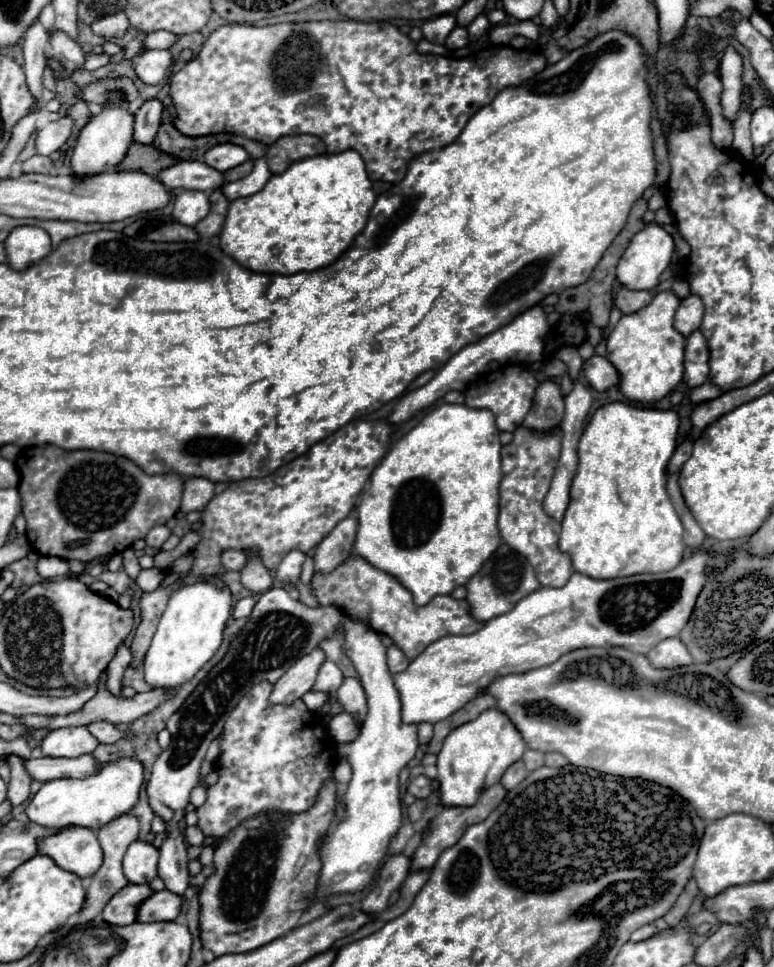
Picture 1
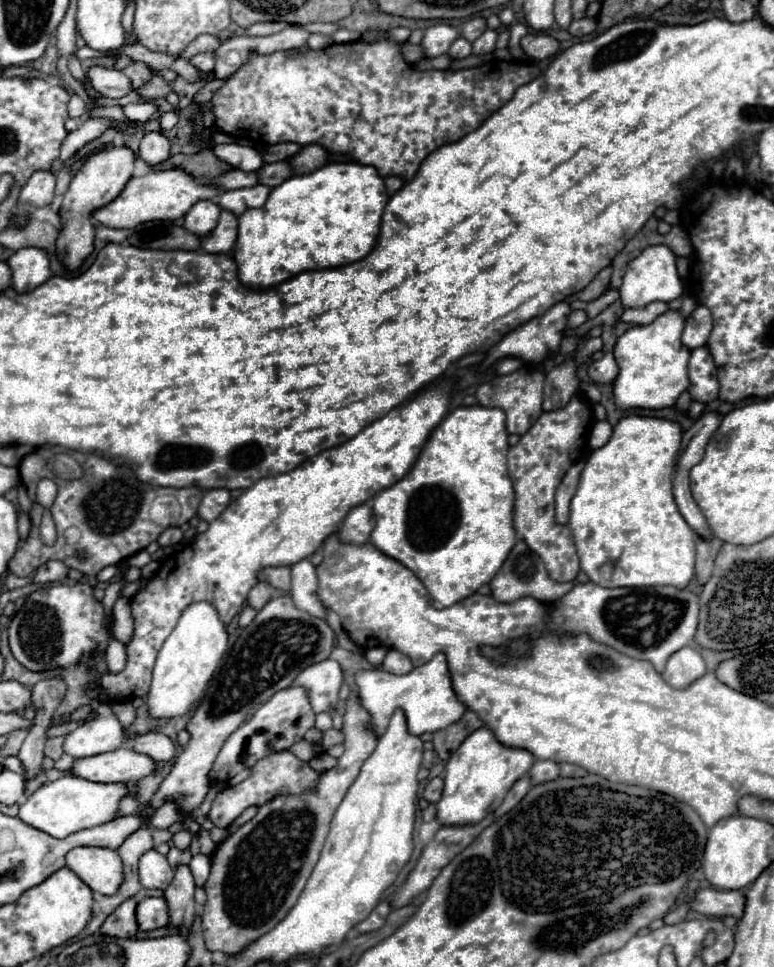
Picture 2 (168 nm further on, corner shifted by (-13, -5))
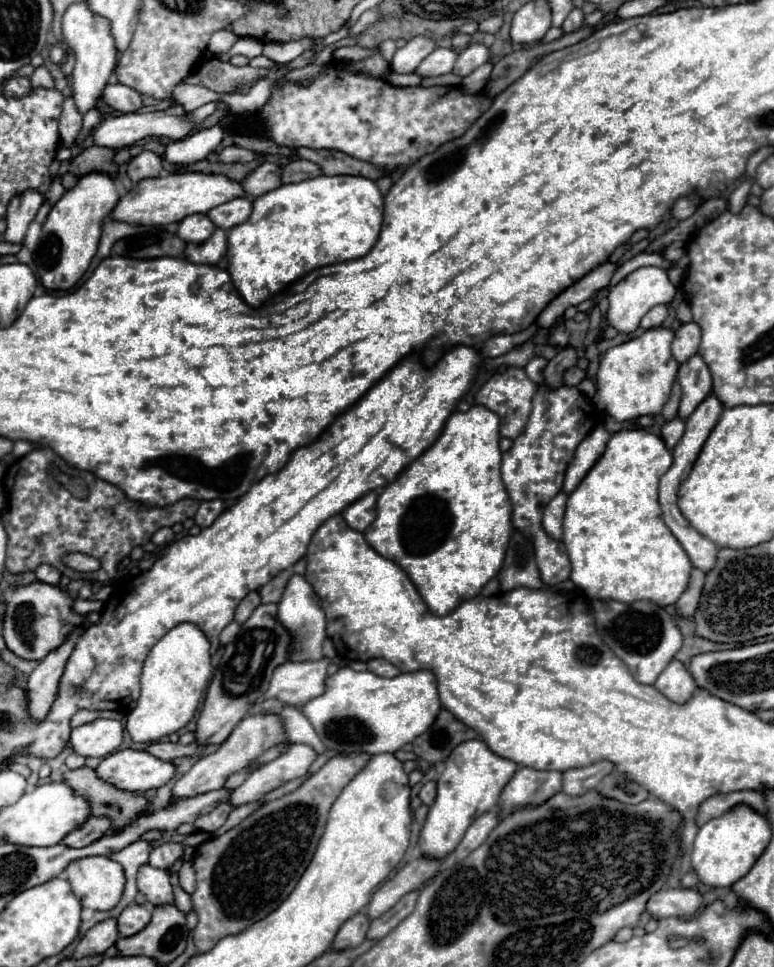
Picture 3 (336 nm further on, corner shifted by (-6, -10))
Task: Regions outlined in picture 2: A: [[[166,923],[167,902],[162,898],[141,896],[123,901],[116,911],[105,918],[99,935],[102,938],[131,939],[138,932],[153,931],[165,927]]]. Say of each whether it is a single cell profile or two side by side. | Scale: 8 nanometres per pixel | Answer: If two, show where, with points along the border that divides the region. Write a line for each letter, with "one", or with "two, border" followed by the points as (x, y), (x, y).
A: two, border (138, 899), (134, 909), (134, 916), (139, 931)

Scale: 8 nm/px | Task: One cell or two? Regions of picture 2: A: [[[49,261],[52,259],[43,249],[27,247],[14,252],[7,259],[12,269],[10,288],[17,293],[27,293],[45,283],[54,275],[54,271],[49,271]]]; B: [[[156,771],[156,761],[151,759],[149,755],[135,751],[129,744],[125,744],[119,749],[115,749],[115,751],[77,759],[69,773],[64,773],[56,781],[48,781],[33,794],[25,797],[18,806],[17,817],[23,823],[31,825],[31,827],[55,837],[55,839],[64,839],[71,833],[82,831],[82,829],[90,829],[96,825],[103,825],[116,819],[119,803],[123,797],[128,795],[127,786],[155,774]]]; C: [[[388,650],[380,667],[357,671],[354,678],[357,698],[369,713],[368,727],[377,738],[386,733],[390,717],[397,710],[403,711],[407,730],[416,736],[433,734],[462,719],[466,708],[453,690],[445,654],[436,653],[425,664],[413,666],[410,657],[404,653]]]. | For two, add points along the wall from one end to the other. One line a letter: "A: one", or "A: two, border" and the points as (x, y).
A: one
B: two, border (70, 772), (97, 782), (121, 782), (127, 785)
C: two, border (379, 667), (395, 674), (404, 674), (414, 667)

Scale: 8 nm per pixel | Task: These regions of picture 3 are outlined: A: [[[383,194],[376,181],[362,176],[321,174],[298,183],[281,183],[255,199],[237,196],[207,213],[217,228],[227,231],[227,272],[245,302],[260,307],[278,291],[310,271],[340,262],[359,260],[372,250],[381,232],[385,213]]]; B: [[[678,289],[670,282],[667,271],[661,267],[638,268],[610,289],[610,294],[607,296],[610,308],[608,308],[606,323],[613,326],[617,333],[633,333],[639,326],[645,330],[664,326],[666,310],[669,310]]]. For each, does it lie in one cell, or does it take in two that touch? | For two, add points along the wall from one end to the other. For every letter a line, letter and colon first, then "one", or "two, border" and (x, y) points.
A: two, border (252, 199), (252, 209), (249, 215), (244, 221), (234, 225), (228, 232)
B: two, border (669, 306), (666, 304), (655, 305), (640, 320), (639, 325)

